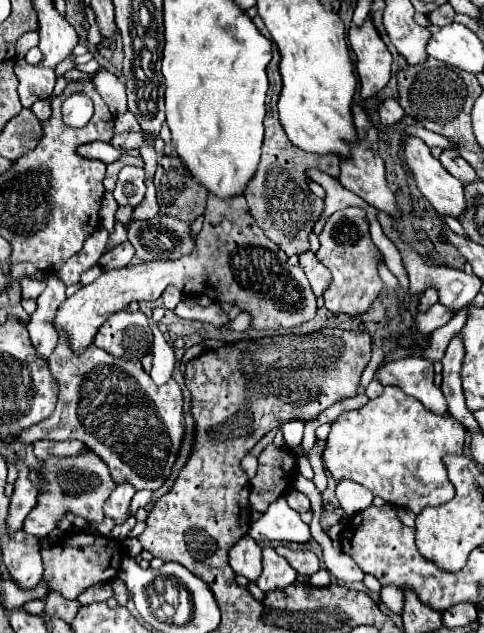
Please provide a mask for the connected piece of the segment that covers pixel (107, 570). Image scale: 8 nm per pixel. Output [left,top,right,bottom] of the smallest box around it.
[42,532,124,600]

